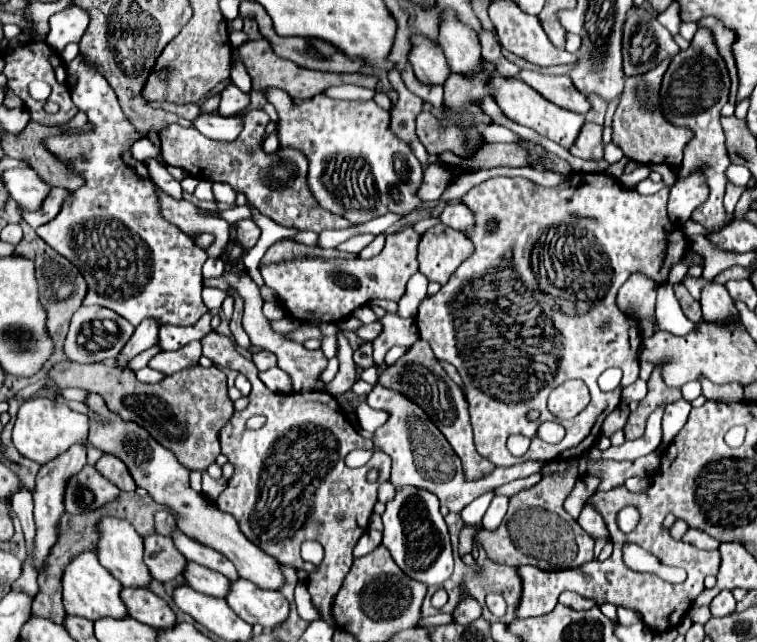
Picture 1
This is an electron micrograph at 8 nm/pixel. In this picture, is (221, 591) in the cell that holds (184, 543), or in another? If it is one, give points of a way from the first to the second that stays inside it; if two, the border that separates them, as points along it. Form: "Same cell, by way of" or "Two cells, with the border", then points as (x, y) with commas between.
Two cells, with the border (186, 560), (194, 561), (199, 565), (203, 565), (203, 567), (218, 571), (225, 575), (227, 579), (230, 579), (230, 581)

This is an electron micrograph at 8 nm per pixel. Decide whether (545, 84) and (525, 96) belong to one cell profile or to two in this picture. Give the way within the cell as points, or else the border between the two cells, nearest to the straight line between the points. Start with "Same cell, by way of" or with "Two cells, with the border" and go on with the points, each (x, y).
Two cells, with the border (518, 78), (529, 85), (529, 87), (535, 89), (547, 101), (567, 109), (567, 111), (584, 114)

